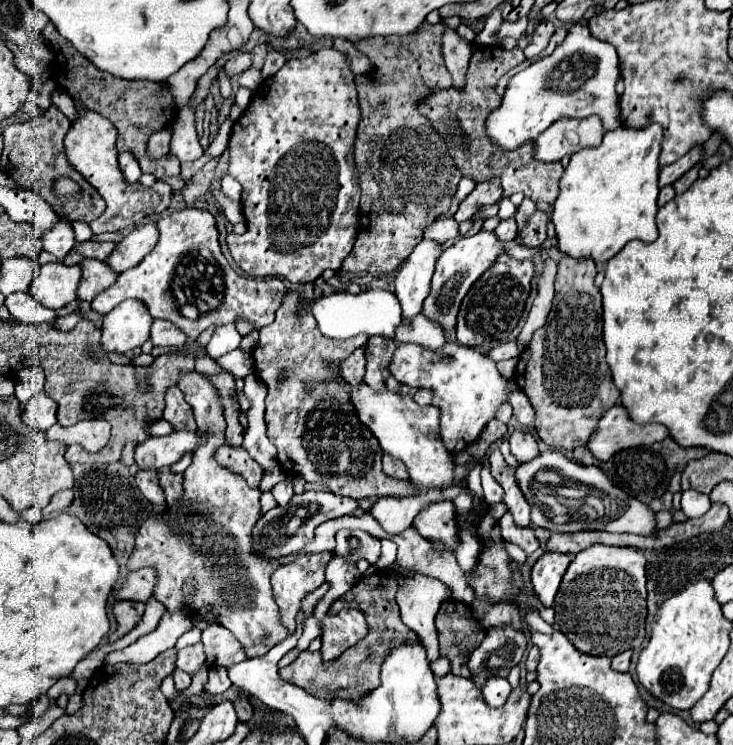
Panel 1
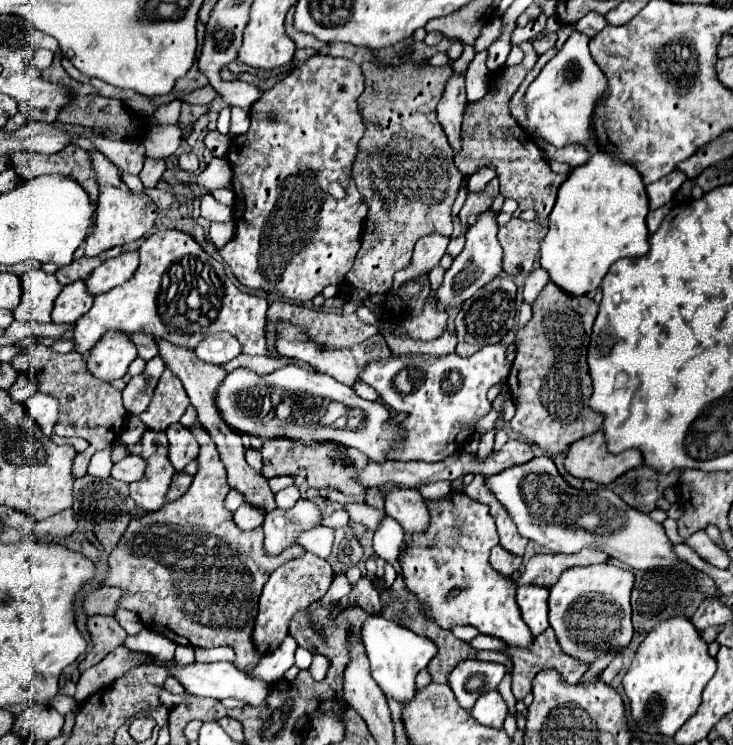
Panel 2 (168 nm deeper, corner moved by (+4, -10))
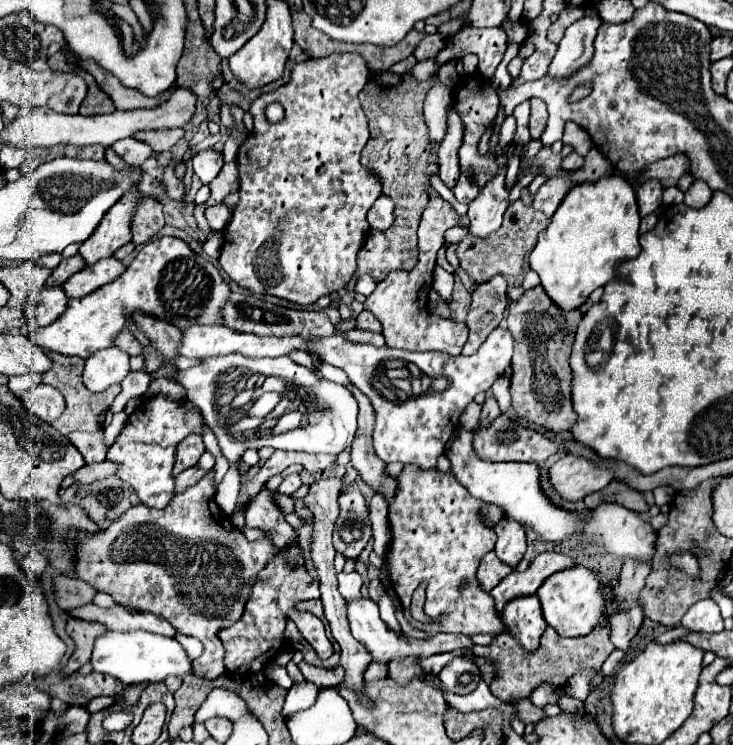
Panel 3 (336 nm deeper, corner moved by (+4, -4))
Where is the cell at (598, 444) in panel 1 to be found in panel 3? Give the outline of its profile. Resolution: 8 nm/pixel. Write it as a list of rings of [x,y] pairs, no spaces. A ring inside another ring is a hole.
[[[563,454],[551,468],[549,480],[557,494],[567,502],[583,500],[587,494],[603,490],[613,480],[613,470],[599,468],[585,458]]]

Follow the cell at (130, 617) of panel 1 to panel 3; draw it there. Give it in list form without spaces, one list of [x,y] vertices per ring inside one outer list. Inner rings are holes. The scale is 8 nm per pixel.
[[[69,618],[67,622],[67,634],[73,638],[75,642],[75,652],[71,654],[71,658],[67,660],[67,664],[63,666],[63,676],[69,676],[73,672],[77,672],[87,660],[91,660],[91,650],[93,644],[97,640],[97,636],[105,634],[105,626],[101,624],[89,624],[77,618]]]

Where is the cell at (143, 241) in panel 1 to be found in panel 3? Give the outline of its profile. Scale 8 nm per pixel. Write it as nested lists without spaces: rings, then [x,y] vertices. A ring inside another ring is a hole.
[[[105,258],[95,262],[93,266],[85,266],[73,278],[69,278],[61,288],[65,290],[67,298],[81,298],[89,292],[95,292],[97,288],[113,282],[125,272],[125,266],[117,258]]]

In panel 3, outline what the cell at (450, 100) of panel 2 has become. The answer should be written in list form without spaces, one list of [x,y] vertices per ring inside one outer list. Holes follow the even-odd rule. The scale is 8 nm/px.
[[[449,106],[449,128],[447,136],[439,148],[439,178],[441,182],[453,190],[459,174],[459,164],[457,164],[457,150],[461,146],[461,134],[463,134],[463,124],[461,118],[457,116],[455,106]]]

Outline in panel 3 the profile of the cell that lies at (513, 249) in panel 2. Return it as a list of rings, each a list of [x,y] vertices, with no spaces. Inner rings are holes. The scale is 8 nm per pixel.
[[[517,200],[507,208],[503,224],[497,232],[489,234],[489,238],[473,238],[471,234],[467,234],[465,238],[459,240],[455,254],[459,258],[461,268],[475,284],[483,284],[489,278],[493,278],[495,274],[517,276],[517,274],[521,274],[525,256],[535,248],[537,236],[547,224],[549,224],[549,220],[543,212],[535,210],[533,206],[525,206],[521,200]]]

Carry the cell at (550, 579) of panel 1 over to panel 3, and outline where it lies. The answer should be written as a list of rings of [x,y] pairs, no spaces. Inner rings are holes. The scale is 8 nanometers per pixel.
[[[537,596],[515,598],[513,602],[509,602],[501,612],[501,622],[503,626],[507,626],[507,632],[527,652],[533,652],[539,648],[539,638],[547,628]]]

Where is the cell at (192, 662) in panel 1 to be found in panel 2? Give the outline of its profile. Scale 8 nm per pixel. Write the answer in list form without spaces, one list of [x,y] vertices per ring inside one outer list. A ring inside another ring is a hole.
[[[149,628],[141,630],[137,636],[127,636],[125,646],[129,650],[145,650],[149,654],[161,656],[163,660],[171,660],[175,656],[175,648],[177,648],[177,644],[173,640],[165,638],[159,632],[153,632]]]

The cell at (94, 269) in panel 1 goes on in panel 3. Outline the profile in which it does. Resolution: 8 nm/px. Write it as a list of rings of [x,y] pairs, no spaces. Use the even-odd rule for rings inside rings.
[[[61,286],[45,288],[37,296],[29,296],[25,304],[25,314],[33,326],[49,326],[55,318],[65,312],[69,298],[61,290]]]

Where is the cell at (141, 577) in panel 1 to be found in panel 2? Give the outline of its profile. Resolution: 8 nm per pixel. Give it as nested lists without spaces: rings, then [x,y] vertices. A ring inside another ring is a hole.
[[[101,586],[97,590],[93,590],[85,602],[85,614],[93,616],[93,614],[113,614],[119,608],[119,600],[121,600],[121,588],[111,588],[111,586]]]

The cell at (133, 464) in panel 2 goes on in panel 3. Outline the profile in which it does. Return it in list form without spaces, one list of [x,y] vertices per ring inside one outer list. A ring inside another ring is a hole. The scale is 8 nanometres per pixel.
[[[105,460],[105,462],[101,462],[101,464],[85,464],[81,470],[77,470],[75,474],[73,474],[73,484],[89,484],[89,482],[97,482],[97,480],[101,480],[101,478],[107,478],[107,476],[111,476],[111,474],[115,474],[117,472],[117,464],[113,464],[113,462],[109,462],[109,460]]]

